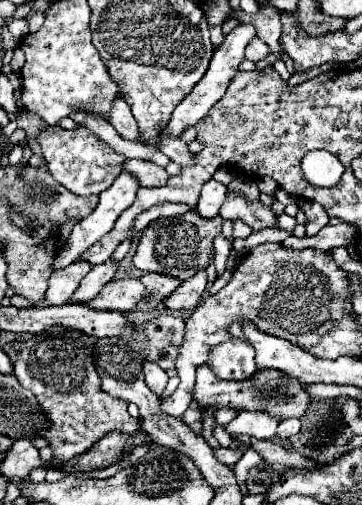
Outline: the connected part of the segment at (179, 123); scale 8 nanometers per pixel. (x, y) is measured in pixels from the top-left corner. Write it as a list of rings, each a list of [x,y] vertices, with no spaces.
[[[238,24],[238,26],[224,38],[224,42],[214,50],[214,56],[212,56],[212,60],[210,60],[210,66],[208,66],[204,78],[202,78],[202,80],[194,86],[194,90],[176,106],[172,118],[170,118],[168,126],[166,126],[166,130],[170,130],[170,134],[180,136],[180,134],[184,132],[184,128],[194,126],[194,124],[196,124],[200,118],[204,118],[206,112],[224,96],[230,80],[236,76],[238,66],[240,66],[240,62],[244,60],[244,48],[246,48],[246,44],[252,42],[254,38],[256,38],[256,28],[254,28],[254,24]]]

